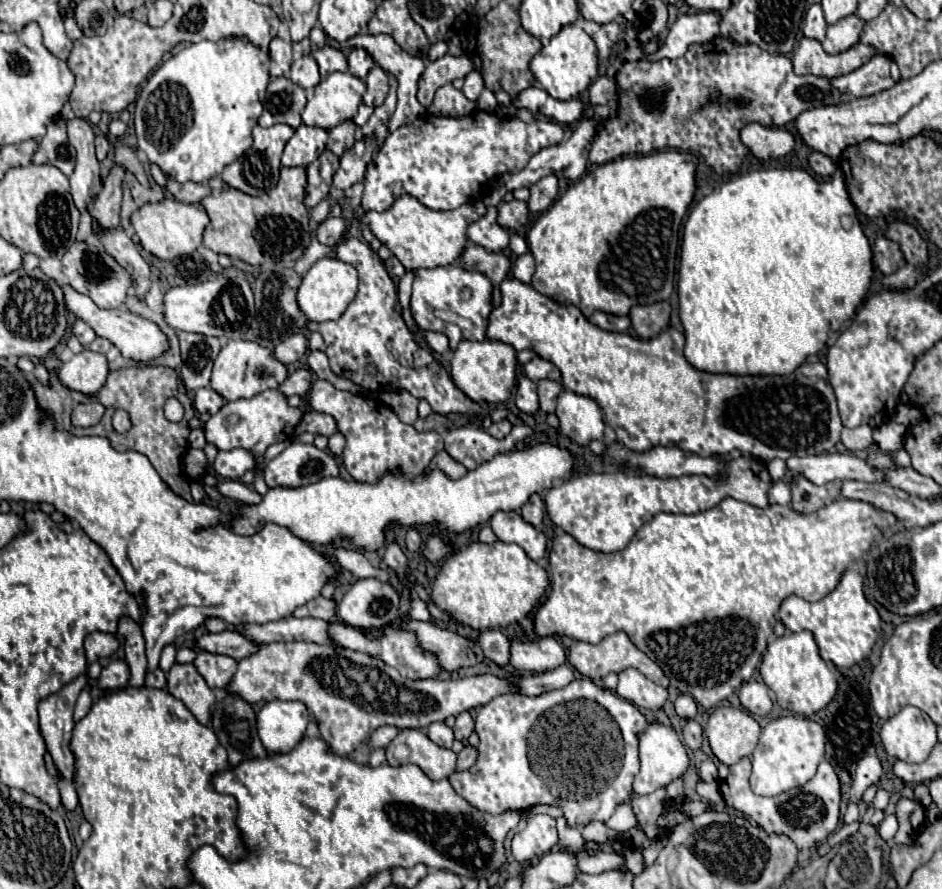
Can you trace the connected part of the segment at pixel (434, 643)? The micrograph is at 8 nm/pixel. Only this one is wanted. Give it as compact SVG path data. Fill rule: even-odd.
M410 621L406 627L418 635L418 641L426 651L438 655L438 661L446 671L470 667L470 639L424 621Z

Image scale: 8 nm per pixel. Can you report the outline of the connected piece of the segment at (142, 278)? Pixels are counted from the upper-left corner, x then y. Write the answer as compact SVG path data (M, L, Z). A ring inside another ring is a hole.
M112 229L100 235L100 241L104 243L104 249L132 275L132 287L134 295L144 301L144 297L152 289L152 277L148 263L140 257L136 245L126 237L122 229Z

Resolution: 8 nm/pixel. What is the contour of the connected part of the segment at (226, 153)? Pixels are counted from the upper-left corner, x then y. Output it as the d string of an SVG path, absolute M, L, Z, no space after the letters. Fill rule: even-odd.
M242 39L200 41L172 55L152 73L136 99L134 125L138 149L144 151L148 161L156 163L166 177L178 183L206 183L210 177L220 175L228 163L236 161L252 145L252 127L262 113L262 99L268 85L268 63L268 53Z

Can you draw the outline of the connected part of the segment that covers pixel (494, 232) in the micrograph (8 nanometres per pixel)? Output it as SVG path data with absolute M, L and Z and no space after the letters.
M488 207L486 215L468 227L466 237L468 241L484 247L486 251L502 251L508 247L508 233L496 223L494 207Z

